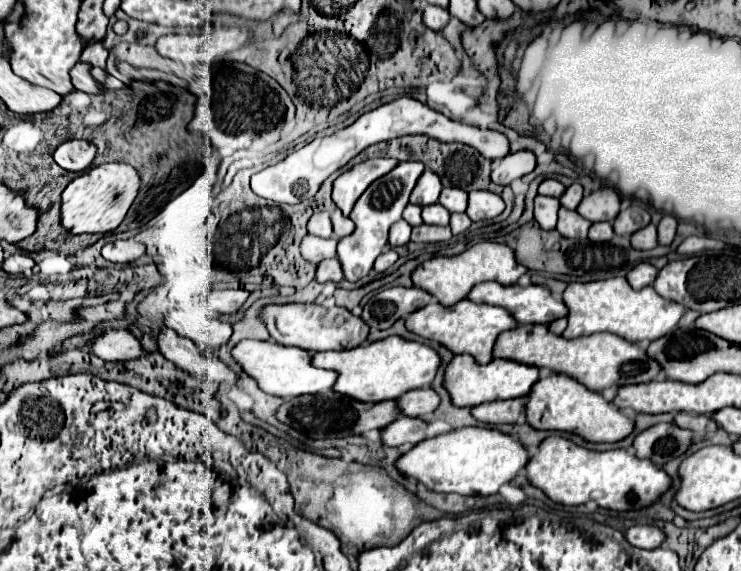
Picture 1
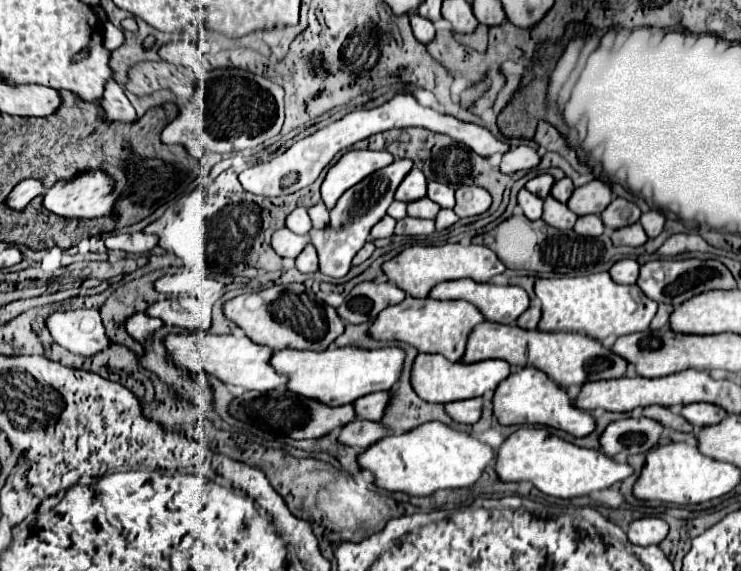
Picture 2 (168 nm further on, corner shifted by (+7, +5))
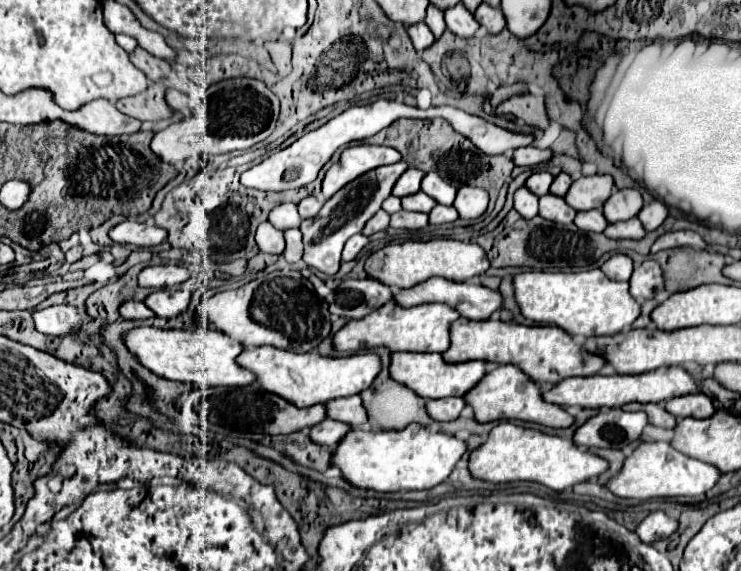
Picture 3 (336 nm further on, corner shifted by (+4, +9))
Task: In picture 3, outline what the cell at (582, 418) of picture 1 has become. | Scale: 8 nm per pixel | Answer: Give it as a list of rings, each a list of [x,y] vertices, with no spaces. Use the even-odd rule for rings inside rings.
[[[499,365],[497,369],[489,371],[471,391],[465,393],[465,405],[473,409],[473,417],[477,423],[489,423],[489,421],[529,421],[539,423],[545,427],[569,427],[573,423],[573,417],[565,413],[565,409],[555,407],[551,403],[545,403],[541,397],[541,389],[515,365]]]

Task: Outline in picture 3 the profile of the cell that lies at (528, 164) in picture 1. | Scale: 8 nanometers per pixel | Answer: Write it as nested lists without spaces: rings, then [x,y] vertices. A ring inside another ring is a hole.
[[[529,145],[529,147],[517,149],[513,161],[515,161],[515,165],[527,165],[527,167],[531,167],[531,165],[547,163],[551,157],[553,157],[553,151],[551,149],[545,149],[543,151],[543,149],[537,149],[537,147]]]

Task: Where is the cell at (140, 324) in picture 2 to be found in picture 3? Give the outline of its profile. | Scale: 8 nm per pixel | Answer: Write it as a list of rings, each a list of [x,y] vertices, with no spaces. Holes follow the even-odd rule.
[[[125,301],[119,307],[119,313],[123,319],[149,319],[149,317],[153,317],[153,313],[141,301]]]

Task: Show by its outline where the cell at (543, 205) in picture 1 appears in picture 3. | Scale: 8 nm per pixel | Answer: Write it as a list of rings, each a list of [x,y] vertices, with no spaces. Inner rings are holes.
[[[521,187],[515,191],[515,211],[523,217],[523,219],[531,219],[537,215],[537,195],[533,195],[531,191],[527,191],[527,187]]]

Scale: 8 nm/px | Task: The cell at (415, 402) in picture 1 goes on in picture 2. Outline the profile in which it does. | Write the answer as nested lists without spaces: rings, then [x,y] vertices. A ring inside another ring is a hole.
[[[380,391],[362,397],[356,401],[356,413],[360,419],[370,419],[370,421],[380,421],[386,415],[386,409],[392,401],[392,391]]]

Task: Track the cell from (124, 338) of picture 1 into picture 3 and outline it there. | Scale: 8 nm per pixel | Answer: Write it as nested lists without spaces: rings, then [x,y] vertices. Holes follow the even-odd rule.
[[[53,305],[47,309],[33,311],[35,329],[45,335],[65,335],[79,333],[81,325],[87,321],[87,313],[79,313],[71,305]]]

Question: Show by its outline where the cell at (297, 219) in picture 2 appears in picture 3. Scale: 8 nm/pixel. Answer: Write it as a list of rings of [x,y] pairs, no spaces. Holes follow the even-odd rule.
[[[281,203],[281,205],[271,209],[267,221],[277,229],[287,229],[287,227],[299,227],[301,217],[297,213],[297,205],[295,203]]]

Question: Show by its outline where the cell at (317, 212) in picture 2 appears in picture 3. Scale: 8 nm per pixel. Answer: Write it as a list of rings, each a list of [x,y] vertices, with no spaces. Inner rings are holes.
[[[305,197],[305,199],[301,199],[299,203],[297,203],[297,209],[299,209],[299,215],[303,217],[303,219],[307,219],[307,217],[315,217],[317,213],[319,213],[319,209],[321,209],[321,201],[317,201],[315,197]]]

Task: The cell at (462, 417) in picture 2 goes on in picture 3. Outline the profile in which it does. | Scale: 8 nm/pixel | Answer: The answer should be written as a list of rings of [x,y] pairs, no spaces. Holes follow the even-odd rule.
[[[443,397],[443,399],[433,399],[425,403],[427,415],[435,421],[455,421],[465,407],[461,397]]]

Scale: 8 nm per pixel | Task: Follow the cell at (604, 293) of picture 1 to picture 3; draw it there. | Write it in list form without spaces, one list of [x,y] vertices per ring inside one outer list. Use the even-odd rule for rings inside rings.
[[[599,269],[578,272],[525,271],[513,277],[513,291],[519,313],[525,319],[557,325],[567,331],[576,344],[583,345],[591,335],[615,335],[629,327],[641,311],[639,301],[631,299],[627,283],[609,281]]]

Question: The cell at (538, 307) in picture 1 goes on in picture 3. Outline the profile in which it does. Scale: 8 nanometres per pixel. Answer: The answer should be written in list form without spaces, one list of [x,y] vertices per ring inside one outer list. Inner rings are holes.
[[[431,277],[423,283],[417,283],[411,289],[401,289],[399,293],[393,295],[393,301],[401,307],[413,307],[413,305],[421,305],[421,303],[445,303],[449,307],[453,307],[455,311],[459,311],[461,317],[465,319],[489,319],[489,315],[493,311],[501,309],[501,295],[497,291],[491,291],[483,285],[473,285],[473,283],[455,283],[455,281],[447,281],[447,279],[439,279],[439,277]]]

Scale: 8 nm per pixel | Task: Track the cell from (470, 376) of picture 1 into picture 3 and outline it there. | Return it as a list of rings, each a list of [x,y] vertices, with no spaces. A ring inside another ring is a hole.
[[[391,353],[389,375],[397,383],[409,387],[423,399],[441,399],[449,395],[463,397],[465,391],[475,387],[479,379],[485,375],[483,361],[465,361],[465,363],[445,363],[439,353]]]

